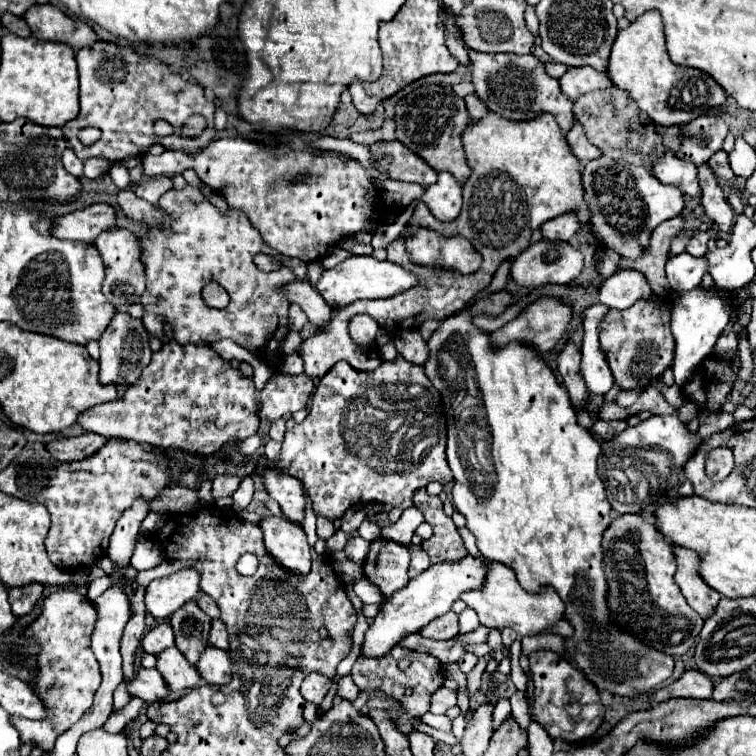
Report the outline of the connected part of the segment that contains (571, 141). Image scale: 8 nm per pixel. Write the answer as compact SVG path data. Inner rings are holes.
M575 122L573 128L565 134L565 140L567 140L571 152L573 152L581 162L589 162L589 160L601 156L601 150L595 148L595 146L585 138L583 128L581 128L579 122Z

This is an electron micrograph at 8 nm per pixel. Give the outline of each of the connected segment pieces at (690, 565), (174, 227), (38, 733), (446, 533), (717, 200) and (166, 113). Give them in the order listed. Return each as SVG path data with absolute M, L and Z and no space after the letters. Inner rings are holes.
M675 546L675 558L677 558L677 574L675 582L681 588L687 604L705 620L715 612L715 606L721 598L719 592L715 592L711 586L703 582L703 578L697 572L699 556L693 550L685 550L681 546Z
M187 184L183 190L169 190L157 206L171 214L171 226L155 226L155 230L145 232L145 238L139 238L146 278L146 292L140 298L145 308L141 318L143 326L151 334L167 338L165 330L161 330L161 322L167 320L173 332L171 340L179 344L213 344L217 340L231 338L265 360L275 368L275 376L261 390L259 416L263 420L275 422L285 414L307 408L313 394L313 380L307 376L279 376L275 362L281 342L289 334L289 302L281 292L281 285L293 281L296 276L284 265L276 271L264 272L253 264L253 256L259 252L269 254L279 262L283 256L263 242L261 234L251 226L249 218L241 210L229 208L227 212L219 212L219 208L215 208L195 186ZM209 282L217 282L227 288L231 294L227 308L217 310L203 302L201 288Z
M57 590L43 602L41 616L25 630L27 638L35 640L41 648L39 670L35 672L35 692L45 702L45 720L25 720L13 716L11 722L21 734L23 742L31 742L49 752L69 726L73 726L93 704L93 696L101 684L99 662L91 650L91 632L95 626L97 612L87 596L73 590Z
M417 490L413 496L413 504L423 512L425 522L433 526L433 538L425 540L421 546L429 554L433 564L453 562L467 556L463 540L457 532L453 520L443 512L443 502L437 496L429 496L423 490Z
M707 164L699 166L699 186L701 186L701 208L705 216L713 224L717 224L719 230L731 230L735 224L735 214L727 204L713 170Z
M107 40L95 44L97 46L77 50L75 54L81 82L81 114L63 126L65 138L71 142L79 160L103 156L115 164L131 154L143 156L147 148L157 142L157 134L153 130L157 120L165 120L175 128L175 134L171 134L171 150L195 154L201 150L201 146L205 146L207 140L203 136L199 140L183 140L177 136L183 122L193 114L205 116L209 124L213 122L215 104L205 98L203 86L199 86L195 80L181 78L157 58L139 54L133 48ZM83 126L97 126L103 132L93 146L83 146L79 142L77 132Z

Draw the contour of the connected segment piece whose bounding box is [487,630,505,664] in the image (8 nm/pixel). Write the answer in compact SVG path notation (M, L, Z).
M491 632L489 634L489 640L487 640L487 644L489 644L489 648L493 650L493 656L495 656L495 660L497 660L497 664L503 660L503 650L505 650L505 644L503 644L503 640L501 640L501 634L499 632Z

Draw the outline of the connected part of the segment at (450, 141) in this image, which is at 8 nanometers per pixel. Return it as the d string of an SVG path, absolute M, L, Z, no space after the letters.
M459 66L451 74L445 74L445 76L439 74L435 80L437 84L421 84L421 80L411 82L409 86L405 86L405 90L401 90L399 94L391 96L389 100L381 102L379 110L377 110L379 120L383 120L383 122L387 118L395 120L399 142L403 142L411 152L415 152L419 158L423 158L435 172L453 174L453 178L459 184L463 184L471 176L471 168L467 166L463 142L461 142L461 134L467 128L467 124L471 122L469 112L465 108L465 100L463 100L463 104L437 104L437 100L433 102L433 98L437 94L445 94L445 88L451 88L453 84L459 84L465 80L471 80L471 72L467 66Z

